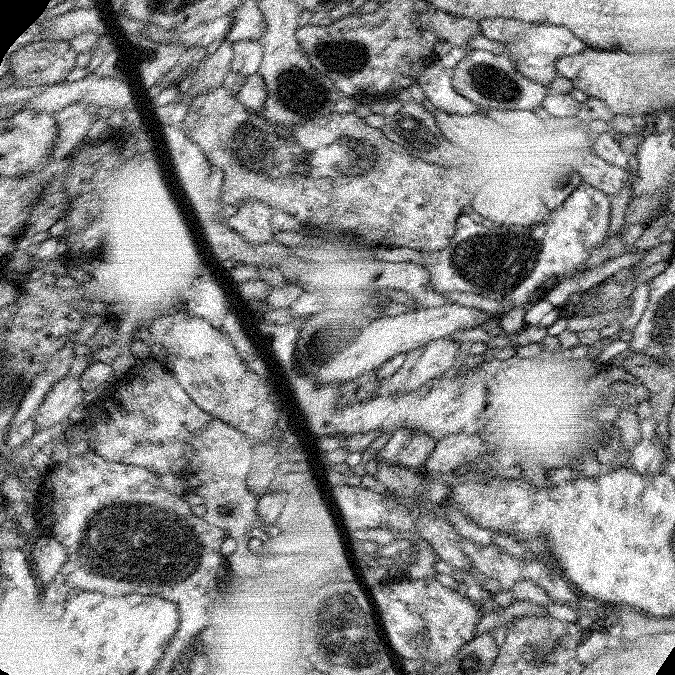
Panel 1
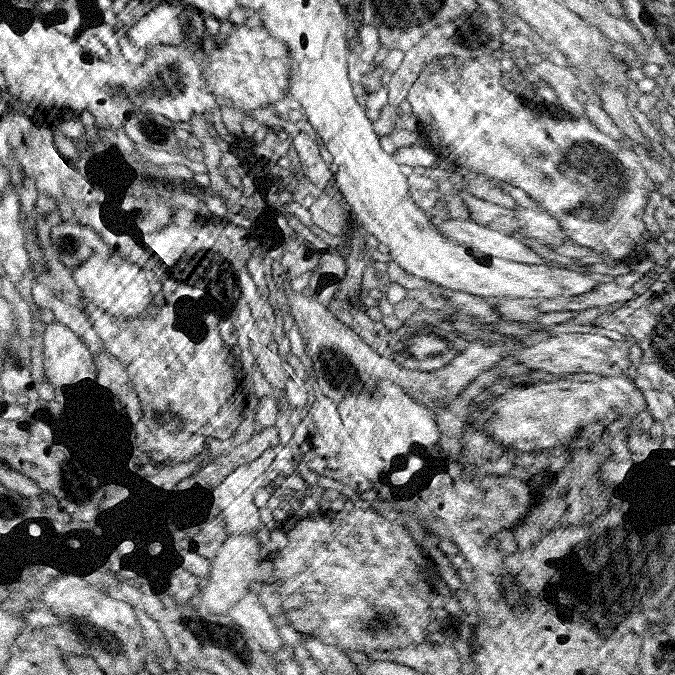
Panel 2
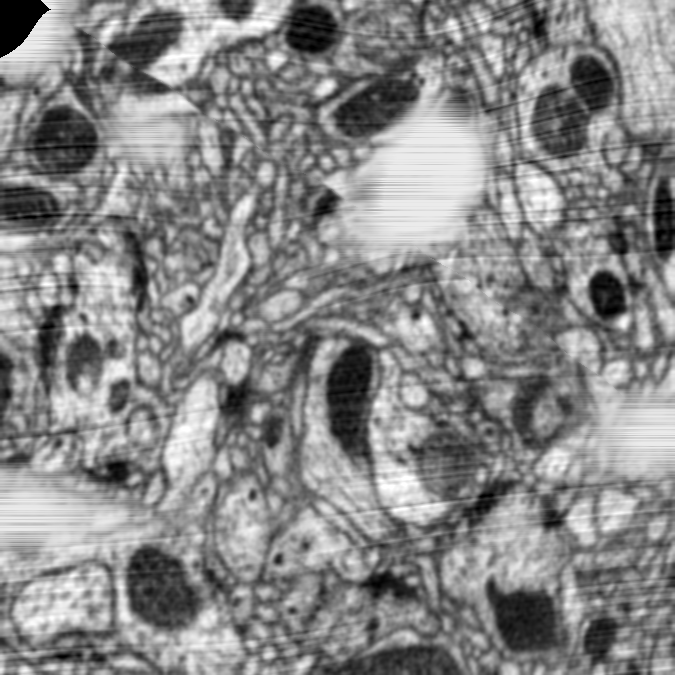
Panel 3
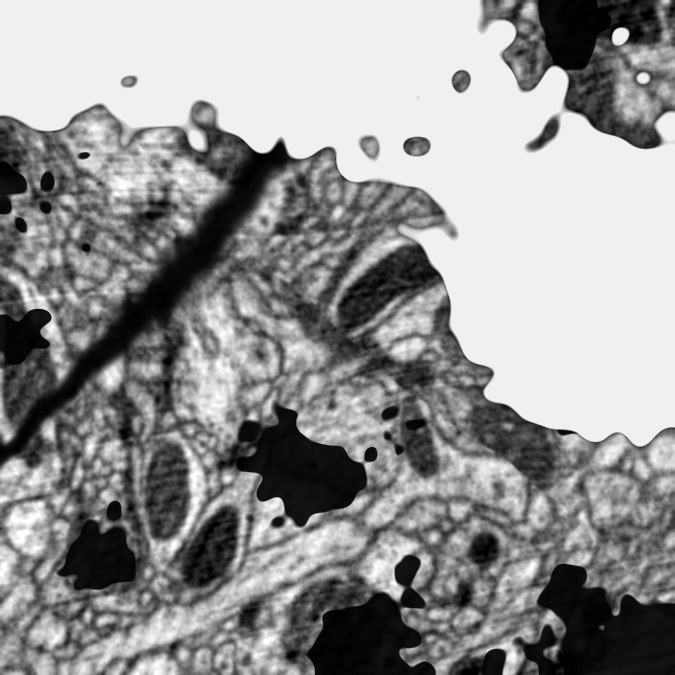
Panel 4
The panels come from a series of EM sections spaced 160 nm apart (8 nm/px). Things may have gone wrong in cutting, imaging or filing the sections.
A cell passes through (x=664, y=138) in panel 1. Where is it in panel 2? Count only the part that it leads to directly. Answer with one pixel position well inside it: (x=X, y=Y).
(x=15, y=138)

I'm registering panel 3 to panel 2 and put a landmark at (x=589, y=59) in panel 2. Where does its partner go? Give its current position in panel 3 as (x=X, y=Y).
(x=1, y=291)

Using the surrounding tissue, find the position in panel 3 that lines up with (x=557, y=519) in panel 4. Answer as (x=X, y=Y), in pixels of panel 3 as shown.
(x=635, y=375)

